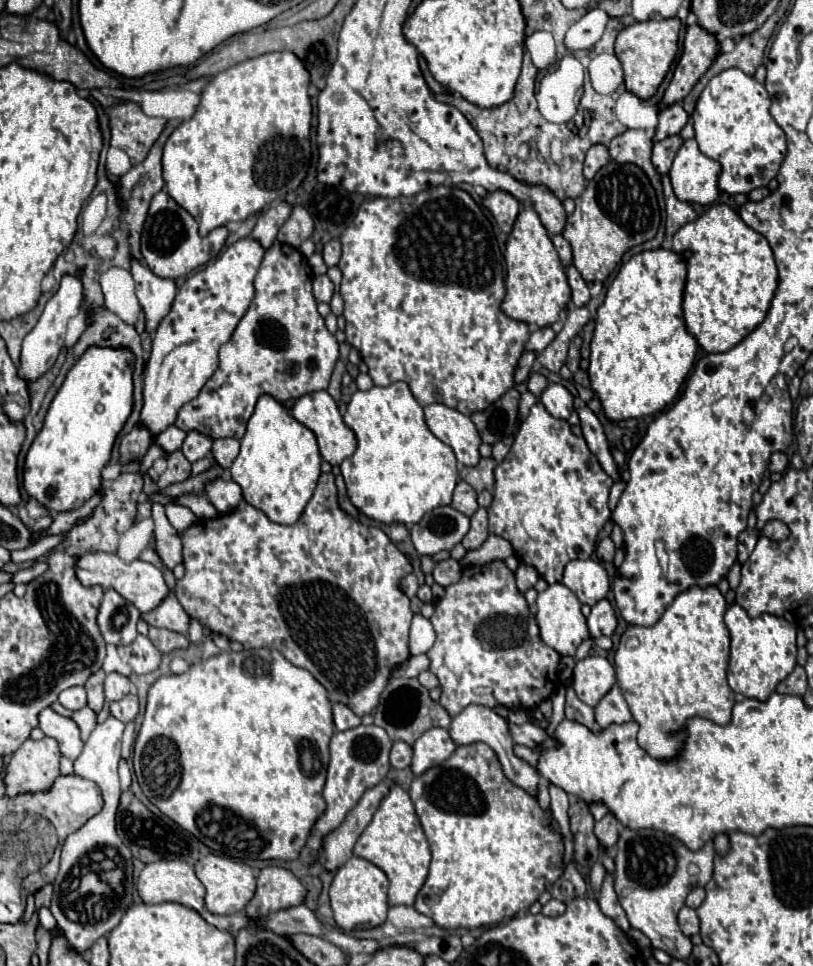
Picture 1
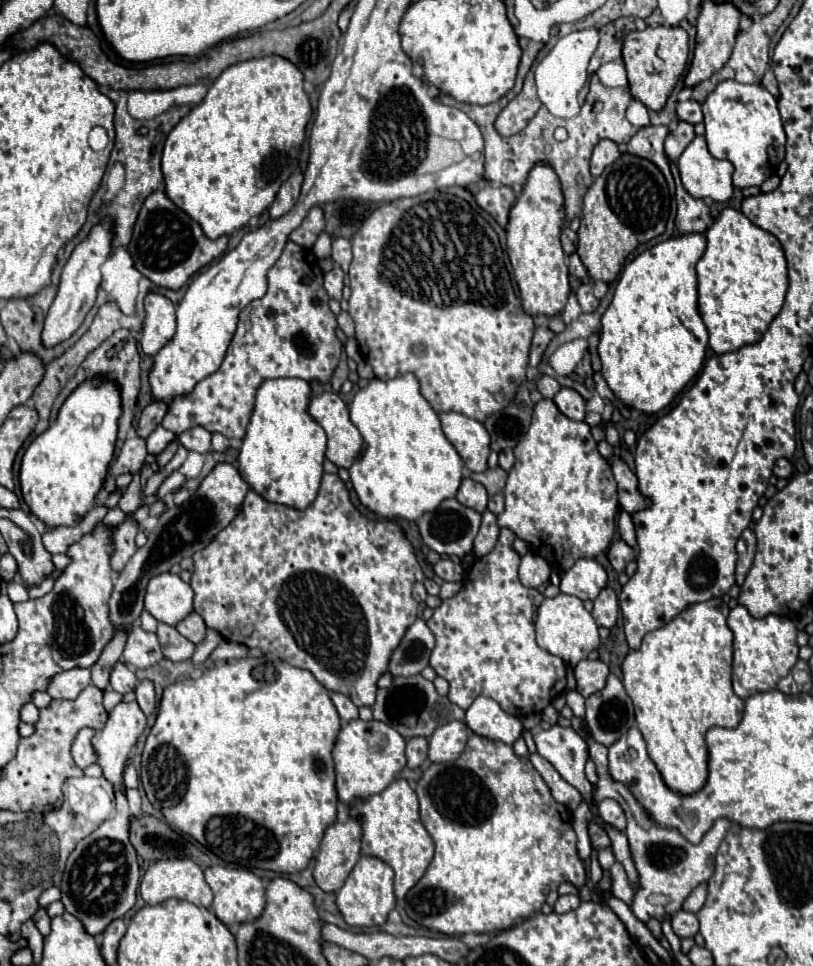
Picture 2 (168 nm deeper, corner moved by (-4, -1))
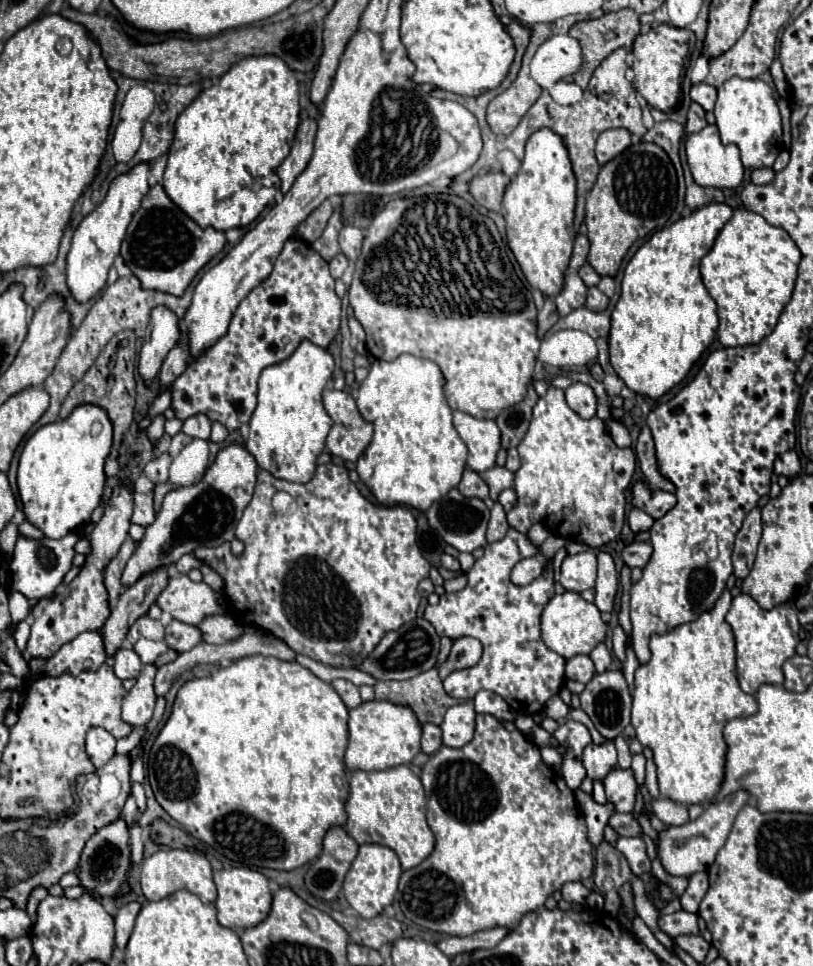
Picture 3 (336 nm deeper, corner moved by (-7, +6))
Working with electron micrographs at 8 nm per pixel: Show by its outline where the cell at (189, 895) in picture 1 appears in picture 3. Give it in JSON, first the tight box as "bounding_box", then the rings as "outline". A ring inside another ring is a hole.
{"bounding_box":[140,849,216,903],"outline":[[[164,849],[154,853],[142,863],[142,873],[140,873],[140,883],[142,883],[142,893],[148,901],[160,901],[178,889],[186,889],[194,895],[198,895],[200,901],[204,903],[214,903],[216,901],[216,885],[212,881],[212,867],[208,859],[200,853],[186,851],[186,849]]]}

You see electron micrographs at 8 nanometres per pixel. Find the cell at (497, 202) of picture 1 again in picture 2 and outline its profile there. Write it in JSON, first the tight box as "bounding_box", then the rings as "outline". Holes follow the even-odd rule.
{"bounding_box":[475,186,517,228],"outline":[[[481,186],[481,190],[475,194],[475,200],[497,220],[497,224],[505,228],[517,196],[509,186]]]}

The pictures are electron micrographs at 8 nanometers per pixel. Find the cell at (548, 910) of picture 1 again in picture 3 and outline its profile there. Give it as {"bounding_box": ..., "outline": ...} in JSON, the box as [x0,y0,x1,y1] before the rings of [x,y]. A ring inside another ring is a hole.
{"bounding_box":[562,883,588,903],"outline":[[[566,883],[564,887],[562,887],[562,897],[564,897],[564,901],[572,901],[572,903],[584,903],[586,901],[586,897],[588,897],[588,889],[582,885],[582,883]]]}

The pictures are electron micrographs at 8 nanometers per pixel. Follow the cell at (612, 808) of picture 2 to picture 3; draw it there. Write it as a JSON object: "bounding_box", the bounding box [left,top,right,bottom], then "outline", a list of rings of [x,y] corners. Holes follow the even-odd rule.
{"bounding_box":[604,765,638,813],"outline":[[[618,765],[608,771],[604,777],[604,789],[610,803],[614,803],[618,813],[632,813],[638,785],[634,781],[632,769],[620,769]]]}

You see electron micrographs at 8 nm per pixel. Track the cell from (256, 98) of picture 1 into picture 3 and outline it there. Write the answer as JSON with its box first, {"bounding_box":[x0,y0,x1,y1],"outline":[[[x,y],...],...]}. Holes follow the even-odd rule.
{"bounding_box":[162,55,300,231],"outline":[[[276,55],[246,57],[242,63],[236,63],[218,85],[204,89],[178,117],[162,181],[168,197],[202,229],[214,227],[218,231],[226,231],[232,227],[246,227],[256,221],[280,187],[276,169],[290,153],[290,143],[294,141],[300,121],[298,97],[298,81],[292,69]]]}

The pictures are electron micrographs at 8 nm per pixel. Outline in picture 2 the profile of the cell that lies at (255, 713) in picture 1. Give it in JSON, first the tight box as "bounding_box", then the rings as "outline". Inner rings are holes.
{"bounding_box":[141,658,339,874],"outline":[[[239,658],[225,662],[221,666],[213,666],[207,672],[203,672],[197,680],[183,680],[169,684],[163,690],[157,720],[147,736],[145,748],[143,748],[143,760],[141,760],[141,782],[147,792],[149,802],[165,816],[165,820],[185,834],[193,836],[197,842],[201,842],[205,848],[209,848],[213,854],[223,858],[229,864],[237,864],[241,868],[261,868],[261,870],[273,870],[283,874],[301,872],[307,868],[309,860],[313,858],[313,852],[319,848],[321,838],[329,824],[335,822],[337,816],[337,792],[335,792],[335,770],[333,770],[333,742],[339,732],[339,714],[329,698],[329,692],[323,684],[315,680],[315,676],[309,670],[301,670],[297,666],[291,666],[287,662],[277,664],[277,658]]]}

